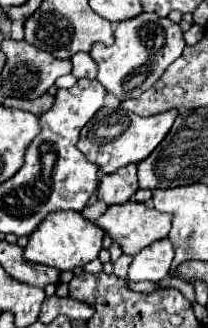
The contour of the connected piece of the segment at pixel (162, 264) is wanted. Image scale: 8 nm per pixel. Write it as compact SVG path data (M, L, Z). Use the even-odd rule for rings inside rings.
M160 239L142 249L138 255L134 255L134 261L130 265L128 277L132 281L162 281L174 259L174 247L170 239Z

